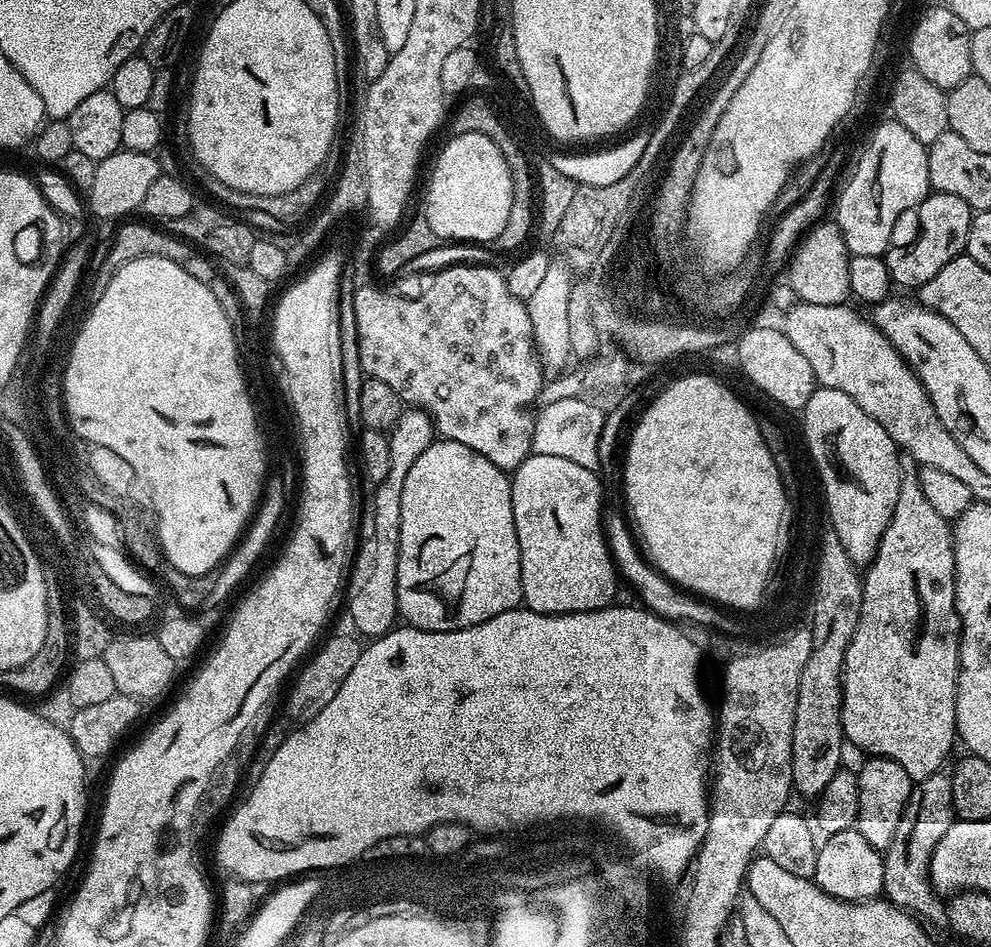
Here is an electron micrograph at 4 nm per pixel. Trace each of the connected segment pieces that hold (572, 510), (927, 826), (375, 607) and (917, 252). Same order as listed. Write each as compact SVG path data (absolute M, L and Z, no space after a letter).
M533 454L525 458L511 473L512 505L514 506L514 526L518 534L518 550L520 551L520 577L522 578L522 604L532 612L541 612L547 616L554 614L570 614L571 612L589 612L599 608L607 608L616 596L616 580L618 573L608 551L606 520L600 517L600 507L604 504L604 492L600 489L599 475L586 466L578 466L578 462L570 462L570 458L554 458L554 454Z
M941 770L930 778L915 781L910 798L906 802L906 810L902 810L902 822L898 822L894 842L882 854L883 895L887 900L894 906L904 908L921 921L929 925L937 924L945 929L949 927L948 909L945 901L932 888L930 858L934 854L934 846L938 846L938 841L946 835L946 830L950 830L953 819L951 775Z
M409 407L401 411L398 422L387 433L387 438L390 442L390 470L383 482L375 485L373 492L376 493L372 496L372 528L365 530L357 548L355 545L350 575L346 580L348 616L352 619L353 626L357 628L355 631L361 637L368 636L367 638L385 636L392 631L398 620L400 607L396 579L400 533L404 522L402 486L406 486L406 474L410 466L418 462L418 454L422 454L422 450L426 450L434 442L432 420L420 409Z
M929 191L924 201L919 204L919 212L920 229L917 230L916 237L905 248L889 247L884 256L893 285L900 287L901 284L902 287L912 290L918 290L923 284L930 282L930 278L934 278L934 274L938 274L938 270L942 270L946 262L967 249L970 222L974 215L972 208L962 202L962 198L933 191Z

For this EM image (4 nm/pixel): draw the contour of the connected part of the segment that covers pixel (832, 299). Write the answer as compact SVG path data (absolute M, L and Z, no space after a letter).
M824 218L805 232L787 262L786 280L794 290L797 299L806 303L825 306L843 305L852 296L850 290L850 253L846 246L846 238L842 238L842 230L836 225L835 219Z

